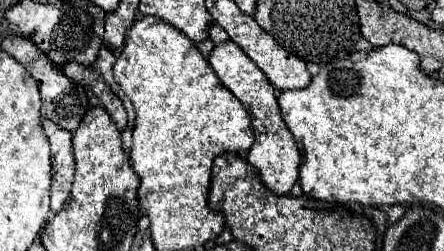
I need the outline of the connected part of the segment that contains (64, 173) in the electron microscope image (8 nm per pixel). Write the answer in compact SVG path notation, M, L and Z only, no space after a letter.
M42 121L44 135L48 137L52 149L52 189L50 189L50 209L58 213L70 195L74 181L74 155L72 155L72 133L60 129L52 121Z

